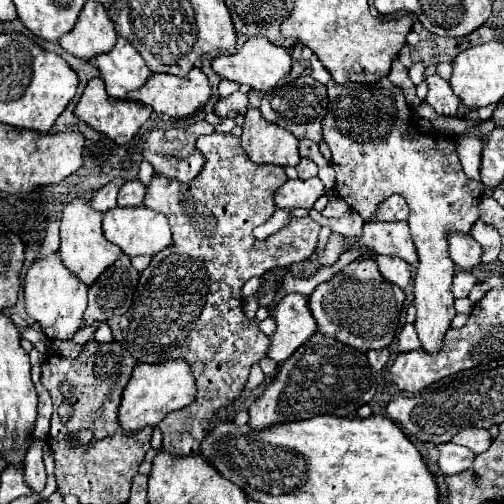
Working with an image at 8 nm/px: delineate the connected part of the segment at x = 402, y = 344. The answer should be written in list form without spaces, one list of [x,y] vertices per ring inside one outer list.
[[[406,324],[398,336],[398,348],[400,352],[408,352],[408,350],[418,350],[420,348],[420,340],[416,336],[416,330],[412,324]]]

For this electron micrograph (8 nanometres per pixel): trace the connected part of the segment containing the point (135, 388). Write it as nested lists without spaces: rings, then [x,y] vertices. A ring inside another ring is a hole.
[[[182,358],[160,364],[140,362],[134,368],[132,378],[122,394],[122,404],[118,412],[120,426],[126,432],[138,432],[144,426],[156,426],[168,412],[190,406],[190,402],[194,402],[194,394],[196,394],[194,374],[190,374],[190,364],[182,362]]]

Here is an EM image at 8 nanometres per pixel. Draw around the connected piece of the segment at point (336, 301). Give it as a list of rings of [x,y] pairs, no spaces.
[[[354,260],[330,281],[318,285],[308,303],[322,334],[328,334],[360,352],[368,352],[386,348],[392,342],[404,304],[404,292],[382,278],[374,260]]]

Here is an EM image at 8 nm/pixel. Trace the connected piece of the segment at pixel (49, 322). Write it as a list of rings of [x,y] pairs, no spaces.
[[[58,252],[34,260],[24,278],[26,310],[38,324],[42,324],[46,336],[54,340],[70,340],[82,326],[86,294],[88,286],[82,286],[82,282],[78,282],[78,278],[74,278],[74,274],[70,274],[70,270],[62,266],[62,258],[58,258]]]

